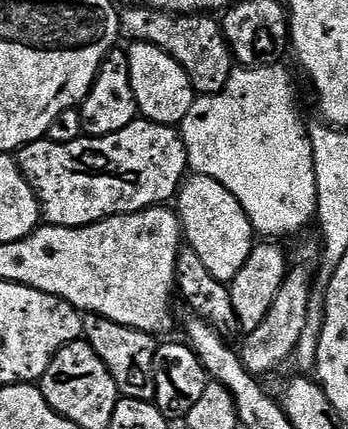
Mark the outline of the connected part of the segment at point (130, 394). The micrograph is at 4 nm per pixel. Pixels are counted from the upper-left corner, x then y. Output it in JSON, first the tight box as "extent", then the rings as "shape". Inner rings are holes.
{"extent":[83,315,156,401],"shape":[[[83,315],[83,339],[105,361],[120,396],[124,399],[152,401],[155,398],[155,348],[156,336],[138,331],[100,315]]]}

